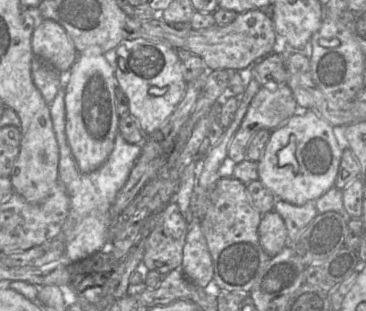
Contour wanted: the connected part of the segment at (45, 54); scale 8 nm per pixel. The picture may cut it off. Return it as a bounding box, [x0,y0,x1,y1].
[31,19,79,75]

